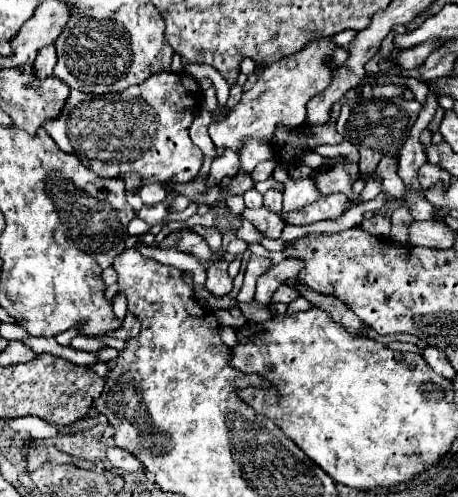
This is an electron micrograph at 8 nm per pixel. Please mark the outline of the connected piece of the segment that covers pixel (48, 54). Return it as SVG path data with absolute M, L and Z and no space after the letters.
M43 47L43 51L39 51L35 63L33 63L33 71L37 77L49 77L53 73L53 67L57 63L57 57L55 57L55 47Z

